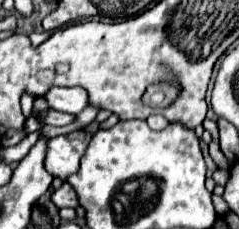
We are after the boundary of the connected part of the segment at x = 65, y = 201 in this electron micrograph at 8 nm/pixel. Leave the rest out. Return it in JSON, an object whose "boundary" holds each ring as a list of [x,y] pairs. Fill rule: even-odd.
{"boundary":[[[65,181],[63,185],[61,185],[61,189],[57,189],[55,193],[53,193],[53,203],[61,209],[61,207],[79,207],[79,199],[77,199],[77,193],[75,193],[75,189],[73,187],[69,187],[69,183]]]}

